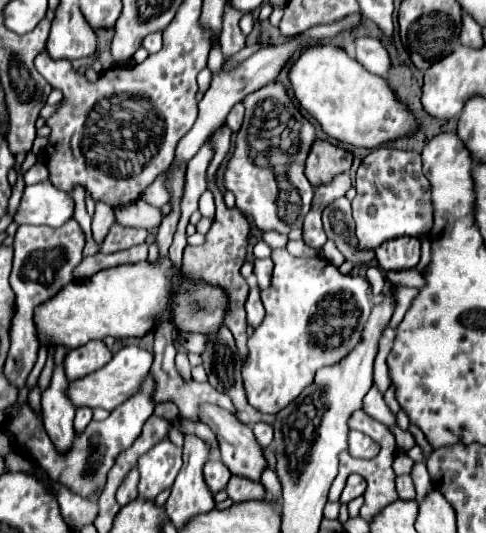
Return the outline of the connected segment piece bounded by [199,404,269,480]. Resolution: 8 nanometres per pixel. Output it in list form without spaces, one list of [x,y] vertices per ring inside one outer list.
[[[201,404],[199,406],[199,418],[203,424],[207,424],[211,428],[211,432],[215,434],[217,442],[219,442],[219,452],[221,452],[221,460],[223,464],[231,470],[231,474],[235,476],[243,476],[249,480],[261,480],[263,470],[269,466],[265,456],[263,456],[263,448],[259,446],[253,430],[249,424],[239,422],[231,412],[213,406],[213,404]]]

